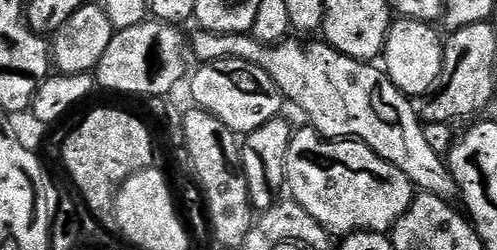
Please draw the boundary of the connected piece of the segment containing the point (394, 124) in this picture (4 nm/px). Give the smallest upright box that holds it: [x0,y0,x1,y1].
[192,30,459,201]

